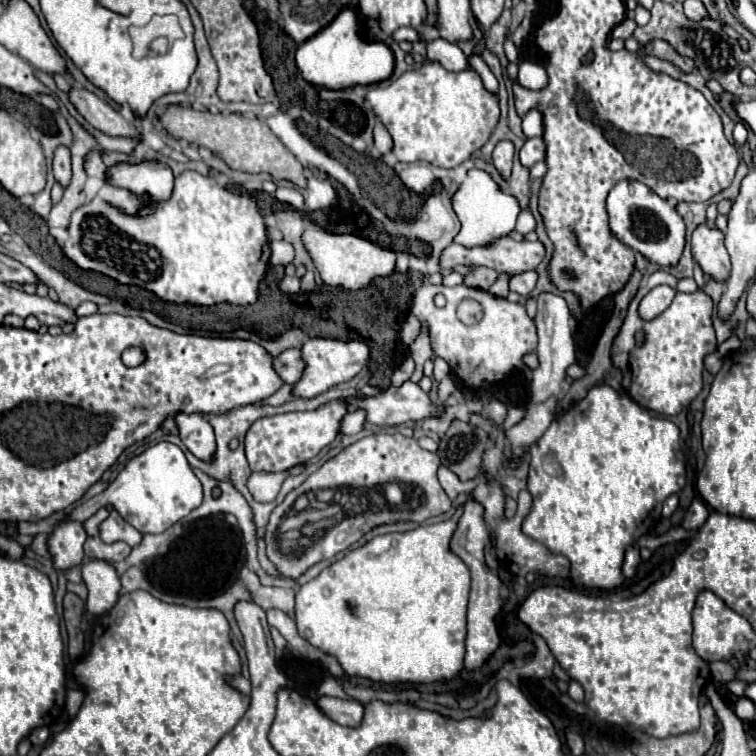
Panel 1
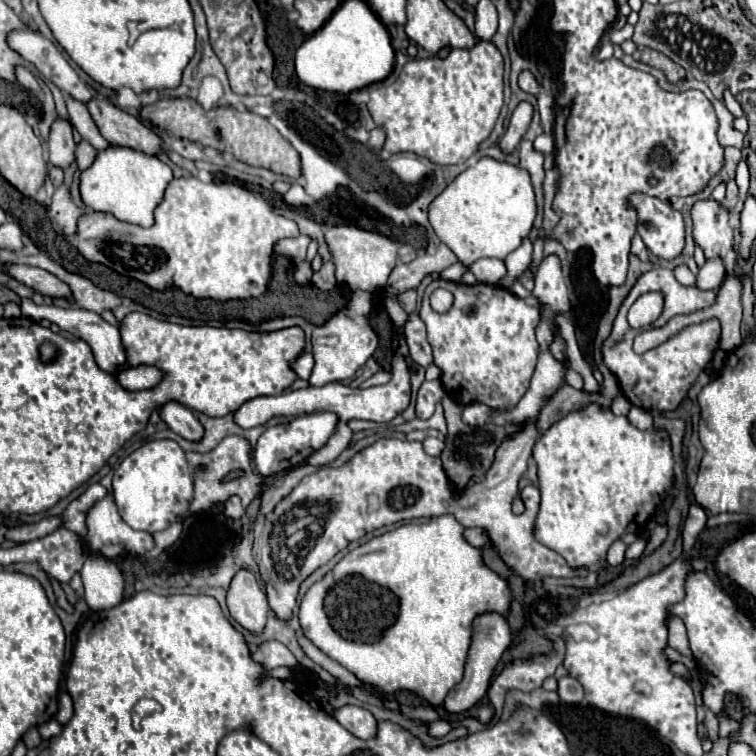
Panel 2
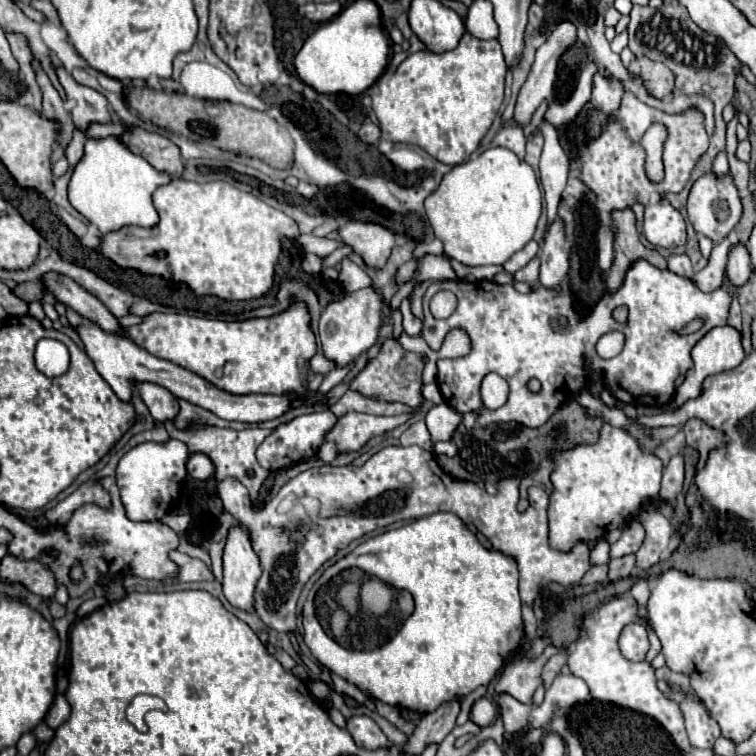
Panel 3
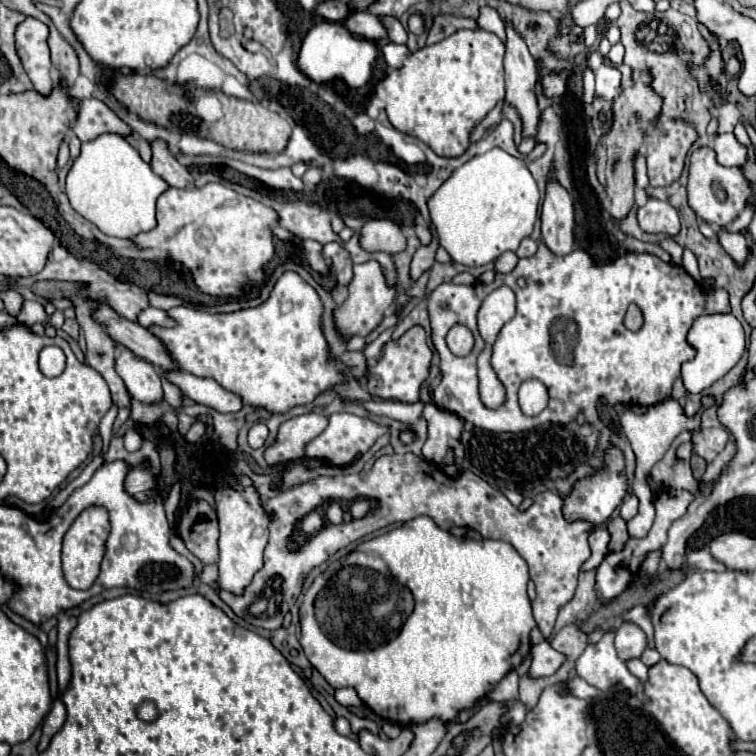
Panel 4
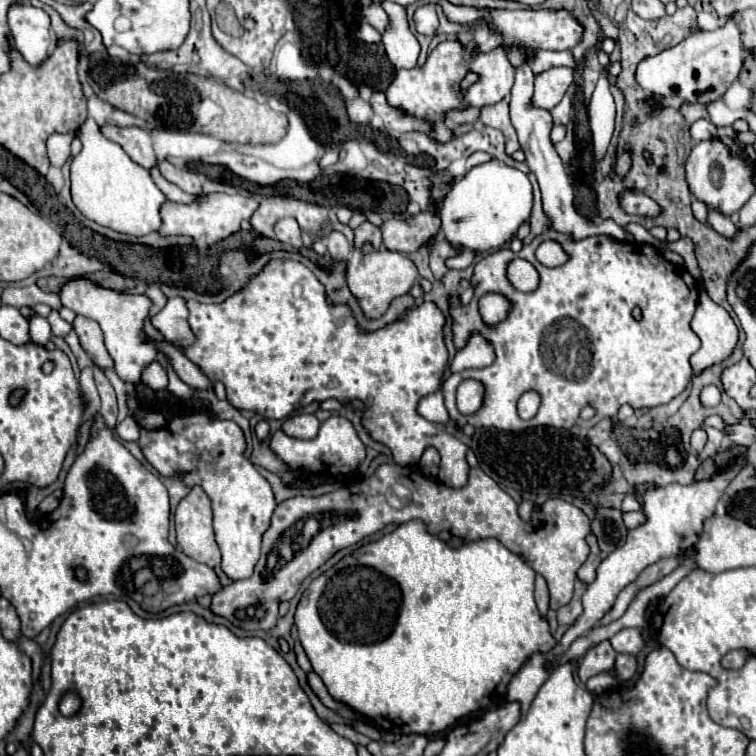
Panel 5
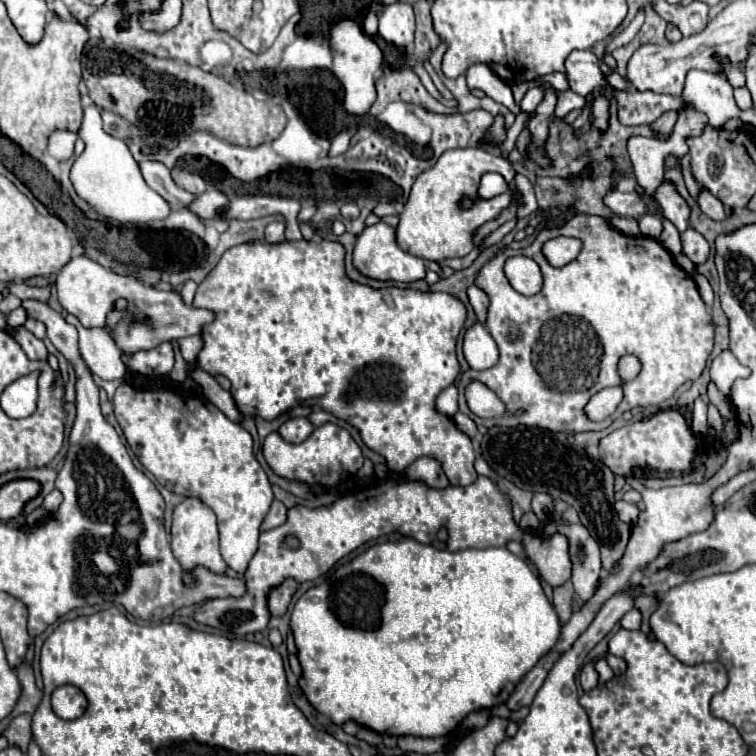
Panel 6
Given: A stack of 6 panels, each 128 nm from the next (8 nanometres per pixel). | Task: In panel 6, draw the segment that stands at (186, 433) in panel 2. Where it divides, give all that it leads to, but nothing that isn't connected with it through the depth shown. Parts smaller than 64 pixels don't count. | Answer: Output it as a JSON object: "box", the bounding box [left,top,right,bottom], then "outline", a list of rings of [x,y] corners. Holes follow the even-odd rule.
{"box":[56,256,212,356],"outline":[[[74,256],[56,276],[58,302],[64,310],[74,314],[84,328],[106,328],[106,316],[116,308],[118,298],[126,298],[128,316],[120,318],[120,322],[112,328],[110,338],[116,342],[118,350],[126,356],[132,356],[140,350],[152,350],[162,342],[172,342],[184,336],[200,334],[200,328],[212,322],[212,312],[190,308],[182,302],[178,292],[162,292],[152,286],[140,284],[132,276],[120,276],[112,270],[102,268],[98,262],[86,256]]]}

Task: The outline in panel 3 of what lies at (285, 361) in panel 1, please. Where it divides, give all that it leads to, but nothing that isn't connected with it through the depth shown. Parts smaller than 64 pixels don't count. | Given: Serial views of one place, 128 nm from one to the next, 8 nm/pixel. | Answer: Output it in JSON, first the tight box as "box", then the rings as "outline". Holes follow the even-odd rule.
{"box":[308,352,332,374],"outline":[[[316,352],[308,366],[310,366],[312,374],[328,374],[332,370],[332,364],[328,364],[328,360],[324,360],[322,352]]]}

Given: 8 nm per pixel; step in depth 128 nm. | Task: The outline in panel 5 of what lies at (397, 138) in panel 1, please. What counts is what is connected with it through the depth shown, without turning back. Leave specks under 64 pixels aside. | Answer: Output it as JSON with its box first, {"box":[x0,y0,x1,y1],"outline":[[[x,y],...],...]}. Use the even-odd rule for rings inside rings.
{"box":[386,42,514,144],"outline":[[[442,42],[438,44],[426,58],[426,62],[418,68],[410,70],[398,70],[396,78],[386,88],[386,100],[392,108],[398,108],[402,114],[422,118],[432,126],[432,136],[436,142],[446,144],[454,140],[452,130],[444,124],[444,116],[450,110],[464,110],[468,106],[482,108],[490,106],[498,100],[502,100],[508,94],[508,88],[512,88],[512,76],[514,68],[506,58],[504,48],[494,48],[492,52],[478,52],[478,44],[470,42],[468,46],[462,46],[460,42]],[[468,72],[478,74],[478,80],[462,92],[460,84]]]}

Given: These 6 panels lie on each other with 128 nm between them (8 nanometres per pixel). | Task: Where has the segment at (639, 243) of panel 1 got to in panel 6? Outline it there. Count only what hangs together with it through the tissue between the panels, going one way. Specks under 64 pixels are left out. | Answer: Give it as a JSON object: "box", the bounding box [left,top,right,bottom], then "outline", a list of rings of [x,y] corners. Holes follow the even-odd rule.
{"box":[604,190,646,218],"outline":[[[612,190],[606,194],[604,204],[618,216],[630,216],[630,218],[640,218],[646,212],[646,204],[638,192],[620,192]]]}

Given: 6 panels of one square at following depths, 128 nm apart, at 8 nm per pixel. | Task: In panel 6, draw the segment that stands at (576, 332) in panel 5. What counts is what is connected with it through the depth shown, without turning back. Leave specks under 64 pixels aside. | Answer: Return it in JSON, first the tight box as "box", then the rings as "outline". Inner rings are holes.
{"box":[456,214,714,432],"outline":[[[576,214],[572,216],[564,226],[560,228],[544,228],[538,232],[536,240],[524,248],[524,250],[512,250],[506,248],[492,260],[488,260],[476,274],[474,284],[488,294],[488,314],[486,314],[486,328],[490,330],[494,342],[498,342],[500,360],[494,368],[484,372],[462,372],[456,380],[458,388],[458,410],[466,416],[470,416],[476,424],[486,426],[538,426],[552,432],[584,432],[584,430],[604,430],[608,428],[616,418],[622,416],[622,412],[632,410],[636,406],[660,406],[664,400],[672,398],[674,392],[690,380],[696,380],[706,360],[712,352],[714,344],[714,326],[712,316],[702,302],[696,282],[690,274],[686,274],[670,256],[666,248],[660,246],[658,240],[646,238],[646,236],[624,236],[610,228],[610,222],[598,216],[584,216]],[[556,236],[572,236],[582,240],[582,252],[576,260],[562,268],[552,268],[544,256],[542,256],[542,244]],[[524,254],[532,258],[544,276],[544,286],[534,296],[522,296],[518,294],[504,276],[504,262],[508,256]],[[626,354],[634,354],[642,362],[642,370],[634,380],[628,380],[628,384],[622,382],[618,374],[618,360]],[[470,380],[484,382],[496,396],[506,404],[508,414],[500,420],[480,420],[476,418],[466,402],[464,402],[464,388]],[[608,386],[622,386],[624,398],[614,414],[610,414],[604,422],[590,422],[584,414],[584,404]],[[514,406],[522,408],[522,416],[514,416]]]}

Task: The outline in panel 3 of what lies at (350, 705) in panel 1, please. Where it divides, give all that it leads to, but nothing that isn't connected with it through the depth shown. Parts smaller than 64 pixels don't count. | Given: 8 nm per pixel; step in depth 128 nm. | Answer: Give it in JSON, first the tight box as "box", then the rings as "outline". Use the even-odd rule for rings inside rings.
{"box":[346,716,388,750],"outline":[[[352,716],[350,722],[346,722],[346,730],[354,738],[354,742],[362,748],[376,750],[388,744],[386,736],[370,716]]]}

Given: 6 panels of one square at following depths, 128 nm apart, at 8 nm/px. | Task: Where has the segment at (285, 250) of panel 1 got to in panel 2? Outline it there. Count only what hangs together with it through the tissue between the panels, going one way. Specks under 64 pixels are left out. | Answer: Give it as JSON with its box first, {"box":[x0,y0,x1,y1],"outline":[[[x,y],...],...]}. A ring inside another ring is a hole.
{"box":[274,236,310,262],"outline":[[[296,236],[296,238],[282,238],[274,246],[274,254],[286,254],[294,262],[302,262],[306,256],[306,248],[310,244],[310,238]]]}

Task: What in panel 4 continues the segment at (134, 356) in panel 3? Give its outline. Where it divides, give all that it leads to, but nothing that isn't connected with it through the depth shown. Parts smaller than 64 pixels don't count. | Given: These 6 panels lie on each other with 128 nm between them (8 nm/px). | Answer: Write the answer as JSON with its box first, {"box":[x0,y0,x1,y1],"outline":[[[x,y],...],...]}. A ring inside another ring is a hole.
{"box":[100,368,244,452],"outline":[[[180,368],[174,370],[162,370],[168,382],[180,388],[184,396],[194,400],[196,404],[208,406],[212,410],[218,410],[222,414],[234,414],[242,410],[244,402],[240,396],[224,390],[220,384],[216,384],[212,378],[198,378],[190,372],[184,372]],[[112,406],[112,408],[106,412],[106,416],[102,418],[102,422],[100,422],[100,436],[102,436],[102,442],[104,442],[104,452],[106,452],[108,444],[110,444],[110,438],[112,438],[112,424],[114,424],[116,416],[118,416],[118,406]]]}

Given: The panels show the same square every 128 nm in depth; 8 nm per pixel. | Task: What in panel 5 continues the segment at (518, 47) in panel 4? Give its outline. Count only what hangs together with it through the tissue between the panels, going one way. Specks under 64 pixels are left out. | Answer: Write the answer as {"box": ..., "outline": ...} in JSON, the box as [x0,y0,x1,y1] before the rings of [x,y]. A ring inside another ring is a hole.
{"box":[510,63,634,242],"outline":[[[527,63],[516,68],[514,86],[510,90],[510,120],[512,120],[512,126],[516,128],[520,146],[526,154],[526,164],[534,172],[534,176],[538,178],[538,184],[540,184],[540,190],[542,190],[542,206],[544,206],[546,218],[550,220],[550,228],[570,236],[572,240],[584,240],[584,238],[594,236],[594,234],[606,234],[606,236],[612,236],[620,242],[632,242],[634,236],[630,232],[626,232],[622,226],[618,226],[616,222],[602,220],[602,222],[594,224],[594,222],[582,218],[576,212],[576,208],[574,208],[574,188],[572,188],[568,170],[566,170],[564,162],[560,160],[560,156],[556,154],[556,150],[550,142],[552,116],[550,116],[548,110],[536,108],[531,104],[534,79],[535,75]]]}

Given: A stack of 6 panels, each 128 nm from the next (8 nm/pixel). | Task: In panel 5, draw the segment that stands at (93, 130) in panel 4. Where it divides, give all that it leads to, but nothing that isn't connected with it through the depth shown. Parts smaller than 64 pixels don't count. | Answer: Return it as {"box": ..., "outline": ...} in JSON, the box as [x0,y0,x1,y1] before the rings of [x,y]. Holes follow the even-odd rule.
{"box":[100,124,156,168],"outline":[[[102,124],[100,132],[112,140],[118,142],[126,154],[136,160],[138,164],[142,164],[144,168],[152,168],[156,166],[156,154],[152,148],[152,138],[148,132],[144,132],[142,128],[120,128],[120,126],[112,126],[112,124]]]}

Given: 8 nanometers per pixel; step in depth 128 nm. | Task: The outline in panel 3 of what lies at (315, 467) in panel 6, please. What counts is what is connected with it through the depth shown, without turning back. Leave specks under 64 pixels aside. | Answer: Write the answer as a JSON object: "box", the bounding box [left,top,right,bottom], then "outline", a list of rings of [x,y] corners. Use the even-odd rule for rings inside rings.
{"box":[326,412,414,452],"outline":[[[350,412],[338,420],[338,424],[328,432],[326,440],[336,442],[338,452],[360,450],[372,436],[392,430],[392,428],[408,422],[412,416],[414,416],[414,412],[408,412],[402,416],[390,416],[390,418]]]}

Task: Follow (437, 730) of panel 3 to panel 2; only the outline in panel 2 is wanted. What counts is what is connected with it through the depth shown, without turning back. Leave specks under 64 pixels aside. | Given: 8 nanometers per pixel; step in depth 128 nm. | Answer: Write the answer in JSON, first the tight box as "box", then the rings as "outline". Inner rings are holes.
{"box":[444,612,512,714],"outline":[[[484,612],[484,614],[478,614],[474,618],[474,634],[472,634],[472,644],[470,644],[466,668],[464,668],[464,678],[462,678],[460,684],[456,684],[450,690],[450,694],[446,696],[446,702],[444,702],[444,708],[448,712],[460,714],[462,710],[470,710],[474,704],[478,704],[486,696],[492,672],[494,672],[502,652],[510,646],[510,642],[512,642],[512,632],[510,632],[508,620],[502,614],[498,614],[498,612]]]}

